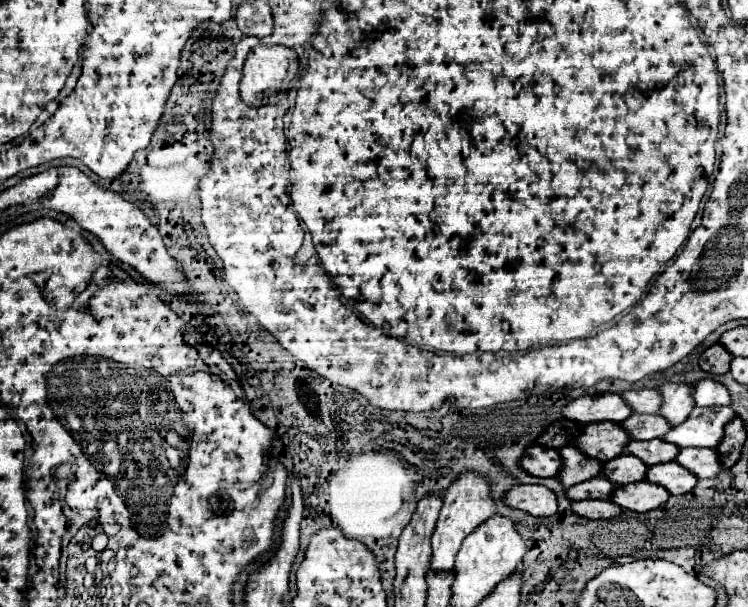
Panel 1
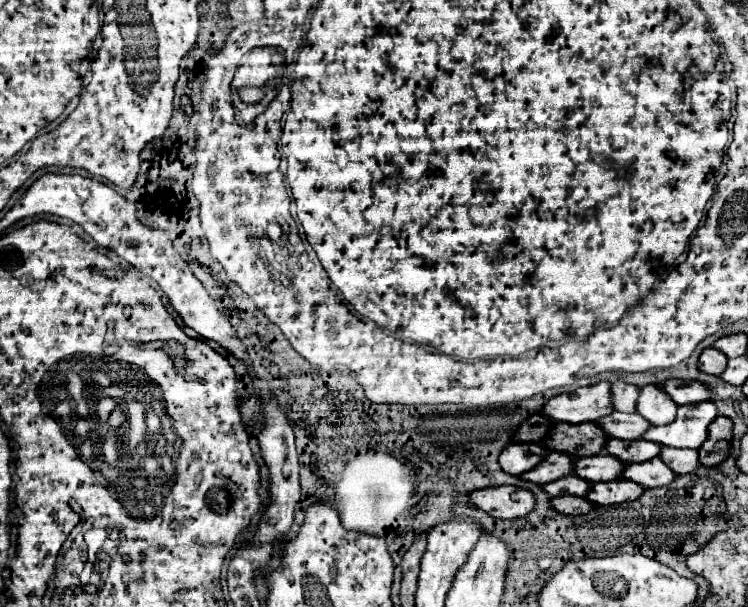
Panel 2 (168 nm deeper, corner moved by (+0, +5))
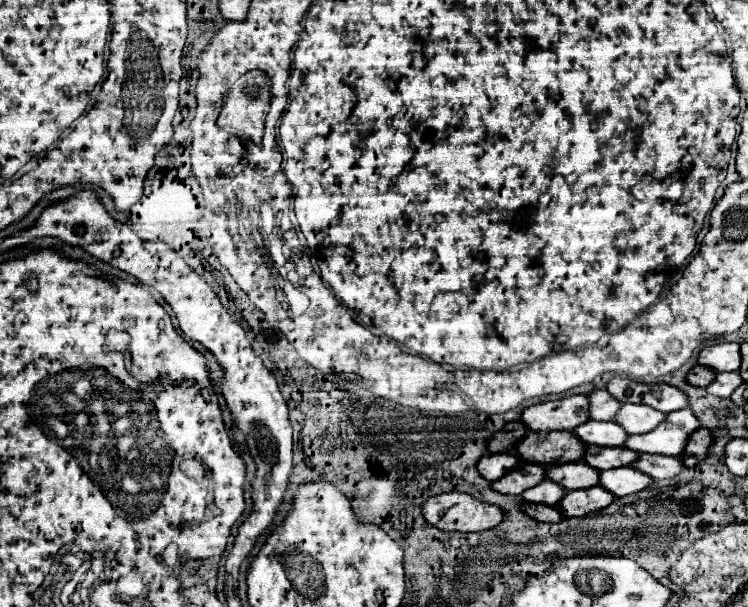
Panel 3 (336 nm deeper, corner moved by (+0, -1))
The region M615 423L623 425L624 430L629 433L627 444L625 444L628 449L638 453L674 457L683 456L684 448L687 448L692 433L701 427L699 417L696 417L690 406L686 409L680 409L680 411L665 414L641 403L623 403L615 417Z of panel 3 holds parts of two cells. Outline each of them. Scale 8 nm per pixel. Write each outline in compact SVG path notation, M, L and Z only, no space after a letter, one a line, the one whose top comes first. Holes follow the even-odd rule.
M623 403L615 423L623 425L629 435L644 434L656 429L664 422L665 413L641 403Z
M689 406L665 414L664 422L649 433L629 435L625 446L638 453L683 456L692 433L700 427L699 417Z

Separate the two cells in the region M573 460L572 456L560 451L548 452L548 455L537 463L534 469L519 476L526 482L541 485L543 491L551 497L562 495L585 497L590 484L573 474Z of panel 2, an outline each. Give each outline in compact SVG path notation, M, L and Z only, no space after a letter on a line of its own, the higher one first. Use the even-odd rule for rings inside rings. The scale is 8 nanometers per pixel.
M560 451L548 452L548 455L540 463L537 463L534 469L519 476L520 479L526 482L544 485L556 481L556 479L560 479L564 475L573 474L573 460L572 456L560 453Z
M569 474L556 479L550 483L541 485L543 491L547 492L551 497L557 497L562 495L574 495L576 497L585 497L590 489L590 484L580 477Z

